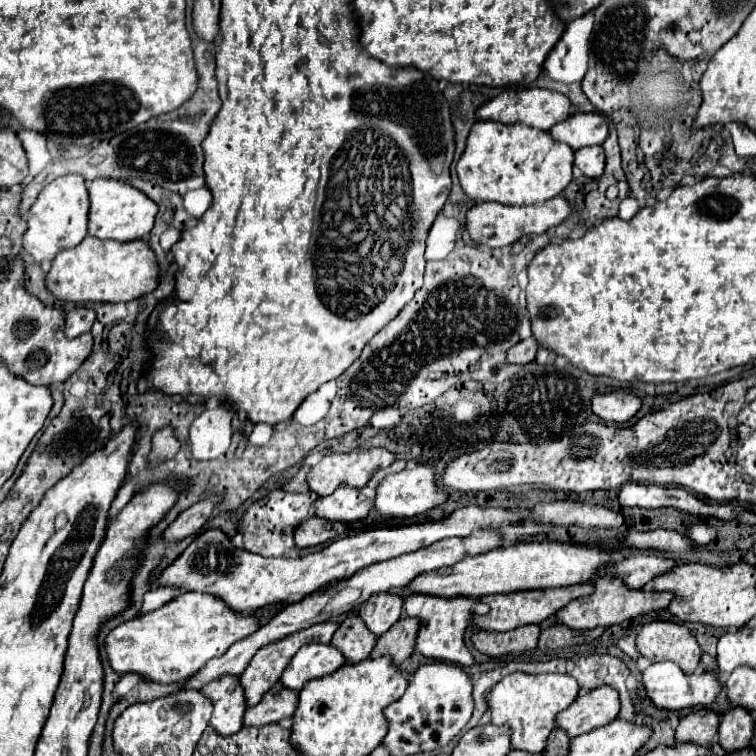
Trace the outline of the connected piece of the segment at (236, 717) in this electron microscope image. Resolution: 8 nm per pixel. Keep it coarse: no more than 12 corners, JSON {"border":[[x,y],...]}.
{"border":[[225,674],[201,688],[213,700],[211,726],[241,730],[247,710],[239,676]]}

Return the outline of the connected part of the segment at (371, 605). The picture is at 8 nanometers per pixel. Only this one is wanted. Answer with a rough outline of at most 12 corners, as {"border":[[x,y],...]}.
{"border":[[393,592],[373,594],[359,616],[375,636],[401,618],[403,598]]}

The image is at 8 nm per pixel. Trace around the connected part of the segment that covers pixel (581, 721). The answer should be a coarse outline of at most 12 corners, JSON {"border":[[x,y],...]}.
{"border":[[601,686],[557,716],[575,738],[615,720],[619,692]]}

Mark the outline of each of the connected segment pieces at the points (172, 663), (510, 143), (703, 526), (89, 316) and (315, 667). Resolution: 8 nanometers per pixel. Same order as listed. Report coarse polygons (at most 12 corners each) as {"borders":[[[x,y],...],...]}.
{"borders":[[[185,592],[119,624],[119,674],[179,682],[261,626]],[[479,120],[457,174],[475,202],[541,204],[573,154],[539,128]],[[707,522],[687,526],[685,534],[697,546],[715,540],[717,530]],[[77,306],[67,312],[65,334],[75,338],[89,332],[95,310]],[[305,644],[281,676],[283,686],[335,672],[345,656],[333,644]]]}

